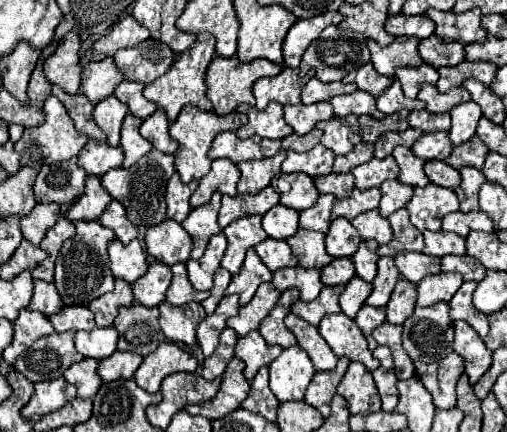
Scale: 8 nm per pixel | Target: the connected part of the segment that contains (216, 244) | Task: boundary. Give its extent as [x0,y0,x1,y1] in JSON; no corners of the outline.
[187,233,227,291]

